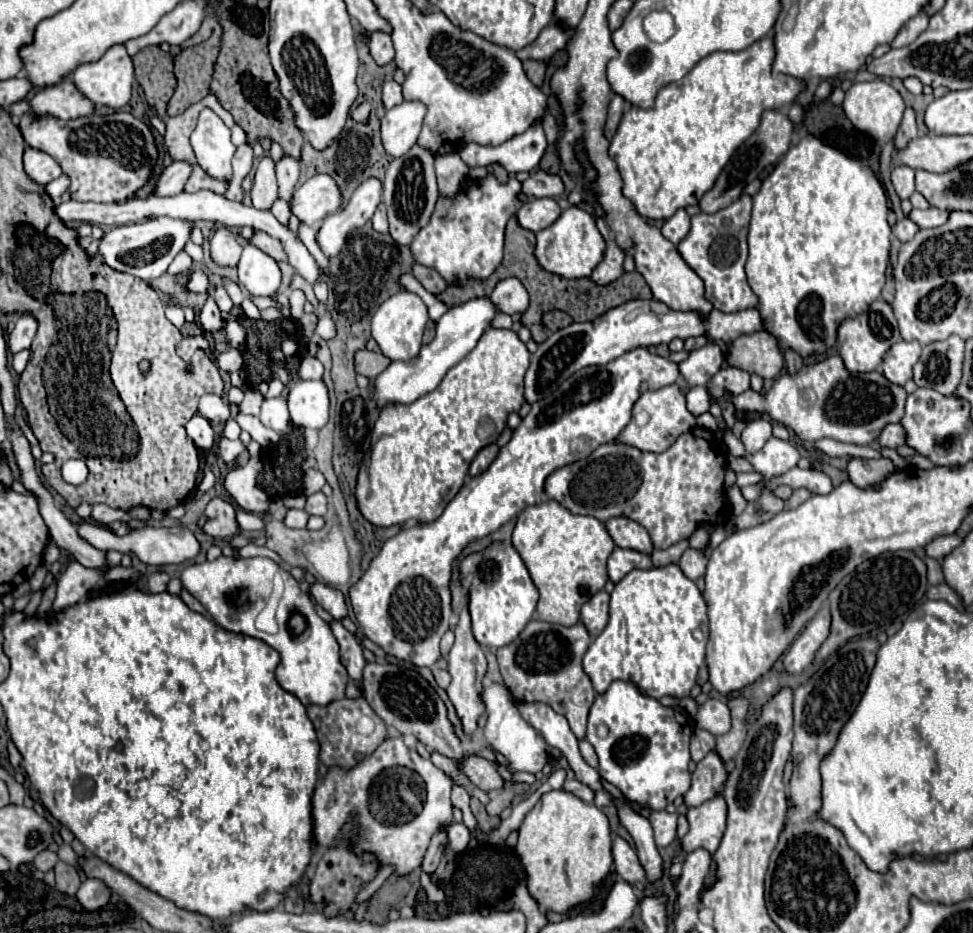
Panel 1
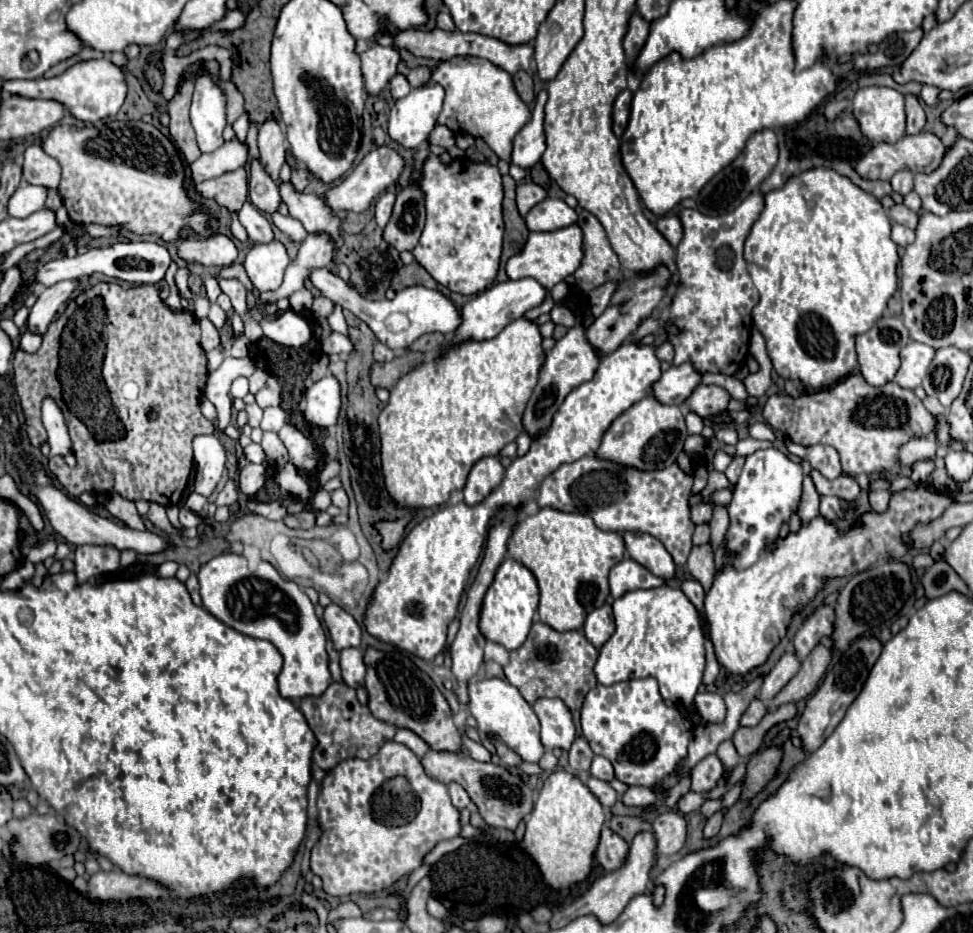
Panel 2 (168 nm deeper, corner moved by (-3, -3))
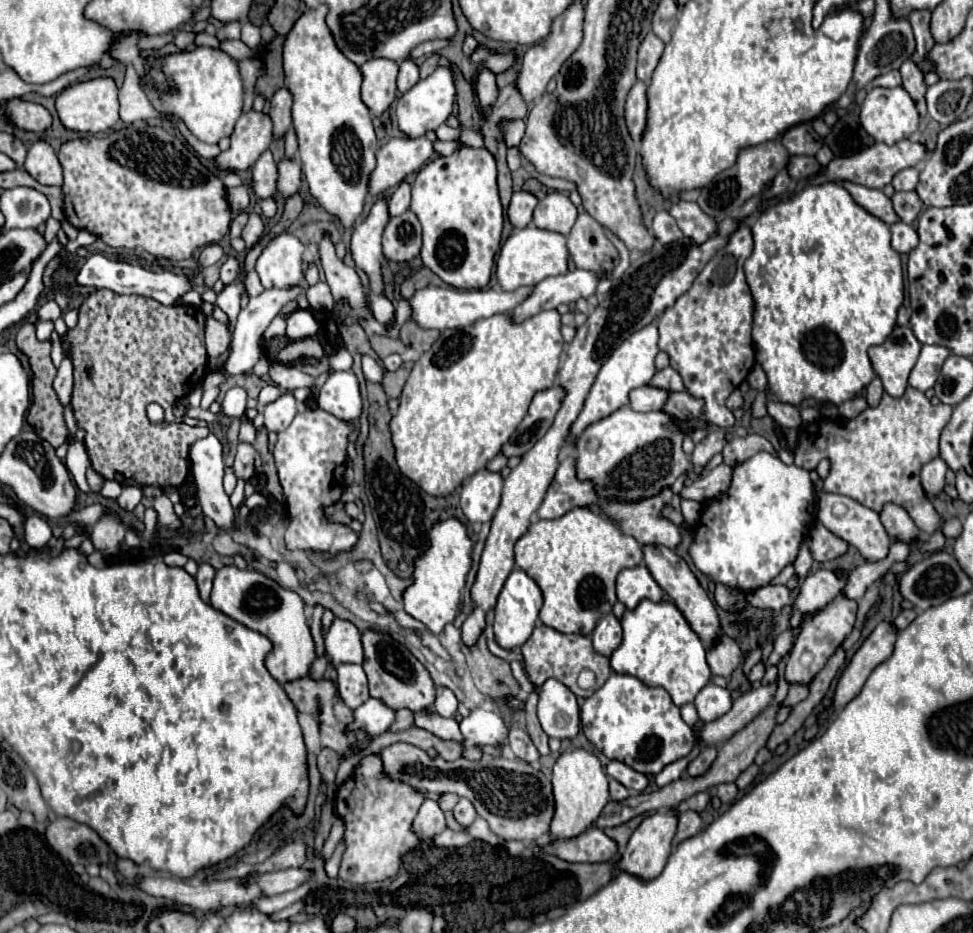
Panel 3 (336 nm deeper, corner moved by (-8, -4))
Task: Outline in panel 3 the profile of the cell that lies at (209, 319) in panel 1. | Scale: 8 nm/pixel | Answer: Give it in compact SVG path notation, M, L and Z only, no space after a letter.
M228 258L226 262L224 262L224 266L222 266L222 270L220 270L220 280L222 280L222 284L224 286L228 286L228 284L232 284L236 278L238 278L238 272L240 272L240 266L238 266L238 260L236 258Z

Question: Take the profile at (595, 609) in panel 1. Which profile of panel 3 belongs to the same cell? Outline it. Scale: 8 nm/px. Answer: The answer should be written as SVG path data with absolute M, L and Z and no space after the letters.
M606 614L600 618L592 632L594 650L602 656L610 656L622 642L622 626L614 614Z

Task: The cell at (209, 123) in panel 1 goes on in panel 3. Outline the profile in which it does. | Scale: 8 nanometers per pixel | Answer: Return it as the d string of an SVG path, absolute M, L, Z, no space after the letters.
M198 46L194 52L180 52L180 54L164 56L160 58L160 62L162 62L162 70L166 78L176 86L176 92L170 92L170 94L158 92L148 78L148 68L152 66L152 62L146 62L144 90L152 106L158 112L172 112L180 116L184 124L192 130L192 134L206 144L218 144L220 138L230 136L236 120L242 114L242 96L244 96L236 60L232 60L226 52L218 48Z

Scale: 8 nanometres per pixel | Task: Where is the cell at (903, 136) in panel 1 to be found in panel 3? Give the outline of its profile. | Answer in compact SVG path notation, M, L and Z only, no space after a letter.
M906 60L902 66L900 66L900 74L902 74L902 80L904 80L904 90L910 94L910 98L914 100L918 112L920 112L920 118L926 116L926 100L924 100L924 94L926 94L926 84L924 84L924 76L922 72L918 70L918 66L914 64L914 60Z

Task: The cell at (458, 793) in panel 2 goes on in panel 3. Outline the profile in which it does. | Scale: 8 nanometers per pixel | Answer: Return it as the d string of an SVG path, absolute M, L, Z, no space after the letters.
M460 798L460 800L458 800L458 804L454 806L452 814L454 814L456 822L460 822L460 824L464 824L464 826L470 826L470 824L476 820L476 816L478 816L476 810L474 810L474 806L472 806L472 802L466 800L466 798Z

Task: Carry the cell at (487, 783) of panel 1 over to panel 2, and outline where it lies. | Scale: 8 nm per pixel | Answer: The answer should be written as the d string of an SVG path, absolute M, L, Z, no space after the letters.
M367 647L363 661L367 667L365 689L369 695L369 709L377 719L415 731L431 749L461 751L461 735L451 721L451 709L443 693L427 673L415 667L405 651L379 651Z

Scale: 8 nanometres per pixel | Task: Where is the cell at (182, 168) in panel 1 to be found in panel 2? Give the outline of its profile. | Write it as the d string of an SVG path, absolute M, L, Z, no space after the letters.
M231 139L231 141L225 141L213 153L203 153L191 165L191 175L195 183L201 183L207 179L219 177L227 171L245 167L247 163L249 163L249 145L239 139Z

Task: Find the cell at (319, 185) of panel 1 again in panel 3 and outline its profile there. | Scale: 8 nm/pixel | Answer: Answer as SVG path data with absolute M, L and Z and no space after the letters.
M392 138L376 152L376 168L370 174L368 194L378 196L398 186L408 174L418 172L434 154L428 138Z

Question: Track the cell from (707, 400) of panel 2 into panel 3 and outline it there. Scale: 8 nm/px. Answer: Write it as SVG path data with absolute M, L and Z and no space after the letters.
M672 392L664 406L664 412L672 414L676 420L692 420L704 414L702 402L698 402L698 398L686 392Z

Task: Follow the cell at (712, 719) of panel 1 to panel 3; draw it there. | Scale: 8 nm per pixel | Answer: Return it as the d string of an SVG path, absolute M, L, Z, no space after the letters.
M710 682L708 686L704 686L698 692L694 706L696 706L702 722L714 722L714 720L722 718L732 708L732 698L726 688L720 688Z

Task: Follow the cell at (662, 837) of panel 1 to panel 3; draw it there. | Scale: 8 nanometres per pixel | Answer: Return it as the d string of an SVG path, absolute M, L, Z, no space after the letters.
M682 812L678 814L678 830L676 830L676 836L672 840L672 846L676 848L680 842L684 842L686 838L692 838L694 834L698 834L702 828L702 820L698 816L698 812Z

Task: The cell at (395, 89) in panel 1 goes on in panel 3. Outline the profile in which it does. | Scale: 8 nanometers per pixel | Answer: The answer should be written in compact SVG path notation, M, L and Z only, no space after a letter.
M406 58L406 60L400 64L398 90L400 90L400 92L406 92L406 90L410 90L416 82L418 82L418 66L416 66L410 58Z

